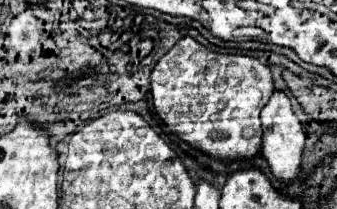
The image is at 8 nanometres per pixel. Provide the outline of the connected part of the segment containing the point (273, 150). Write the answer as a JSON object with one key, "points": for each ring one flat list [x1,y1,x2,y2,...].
{"points":[[274,92,270,102,262,108,262,130,264,130,264,146,262,146,262,158,268,162,270,172,284,184,290,186,298,180,300,174,300,162,306,142,306,130,292,112,292,104,284,92]]}

